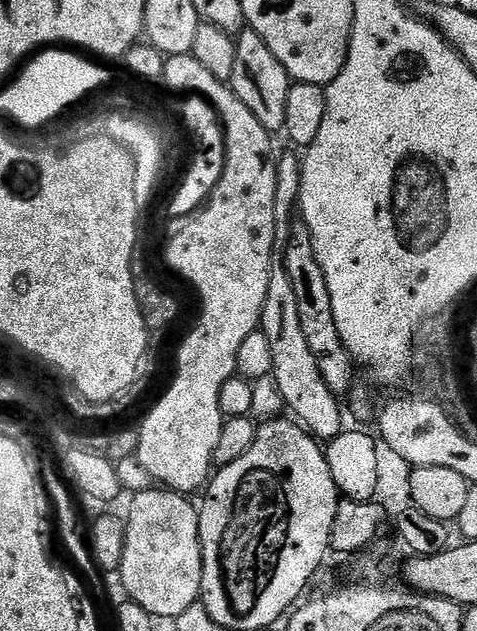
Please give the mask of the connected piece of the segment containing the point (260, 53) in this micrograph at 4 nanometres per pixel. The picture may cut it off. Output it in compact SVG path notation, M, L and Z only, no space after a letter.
M244 29L235 36L236 52L234 53L234 77L230 81L232 91L262 121L262 125L267 131L280 133L287 125L286 107L287 98L293 87L293 80L288 78L286 69L274 53L270 53L270 45L258 37L251 29Z

